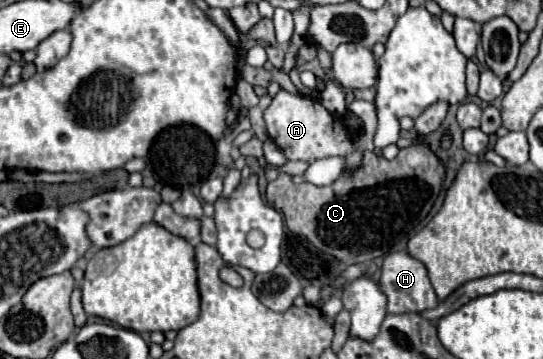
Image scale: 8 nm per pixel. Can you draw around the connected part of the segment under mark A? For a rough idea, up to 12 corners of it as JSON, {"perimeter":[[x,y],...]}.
{"perimeter":[[281,89],[265,109],[287,159],[361,163],[343,123],[315,97]]}

